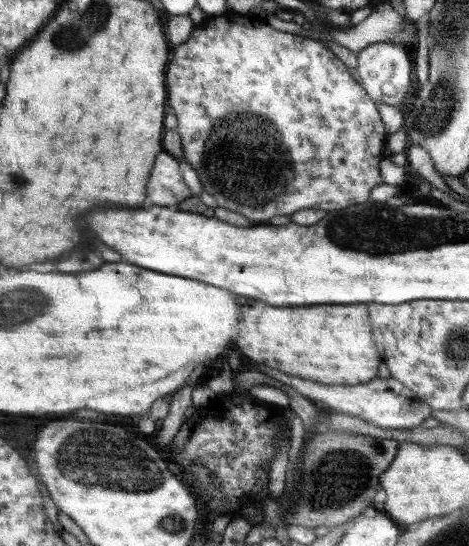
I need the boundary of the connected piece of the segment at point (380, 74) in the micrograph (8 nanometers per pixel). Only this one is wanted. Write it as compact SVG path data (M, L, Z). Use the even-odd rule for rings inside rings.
M379 42L371 44L365 49L356 53L357 74L359 74L362 87L371 98L379 104L389 104L402 106L409 88L411 88L411 72L413 72L412 50L403 48L399 44L389 44L389 42Z

